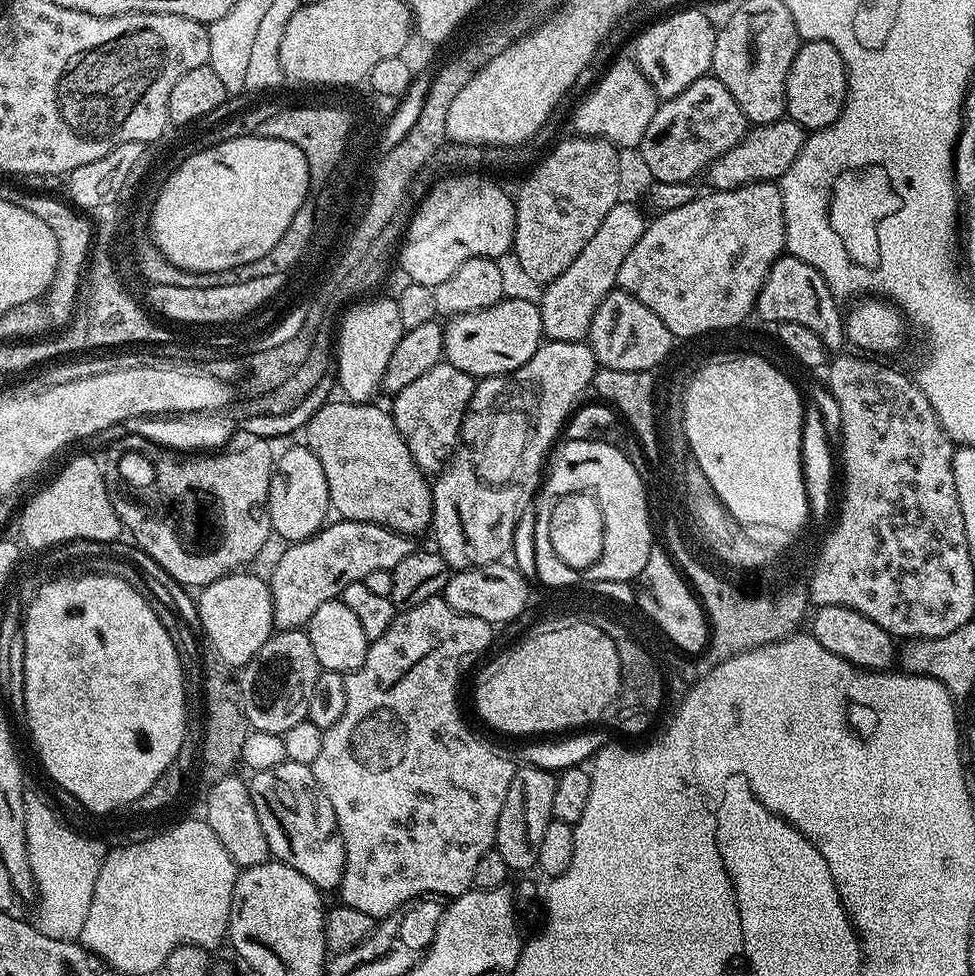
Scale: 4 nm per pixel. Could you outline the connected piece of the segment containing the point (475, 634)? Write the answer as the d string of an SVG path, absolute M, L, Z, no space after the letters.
M438 595L426 602L418 602L418 606L413 608L397 611L390 622L390 630L386 630L382 638L369 643L362 666L345 675L346 710L342 710L342 718L338 718L334 726L324 729L322 750L310 766L318 786L324 791L326 798L330 798L330 806L334 806L334 818L342 834L344 873L338 895L339 903L343 907L362 910L362 914L370 914L373 918L383 918L391 912L397 912L406 901L424 898L429 894L436 898L458 897L472 888L474 870L478 867L482 854L493 851L498 830L498 814L502 814L502 805L506 803L506 790L510 790L510 782L514 778L517 765L511 764L502 753L487 748L468 729L467 722L460 717L460 704L456 701L456 687L460 684L460 675L491 646L492 632L493 625L482 618L474 618L470 614L454 610L445 602L443 595Z

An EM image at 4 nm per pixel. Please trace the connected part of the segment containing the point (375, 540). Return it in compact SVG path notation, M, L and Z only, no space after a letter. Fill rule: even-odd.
M343 518L335 522L337 524L329 523L310 538L289 543L285 547L288 549L277 558L272 576L267 577L274 606L272 622L277 629L303 629L325 602L339 600L346 586L364 580L373 570L391 572L406 554L414 551L413 537L400 532L370 522Z

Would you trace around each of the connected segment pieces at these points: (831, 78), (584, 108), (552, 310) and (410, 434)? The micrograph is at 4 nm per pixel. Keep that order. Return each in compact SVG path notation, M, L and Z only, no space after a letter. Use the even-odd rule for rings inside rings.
M804 40L800 45L798 54L790 66L790 74L786 78L786 113L787 119L798 122L805 130L815 130L830 126L842 114L846 94L848 93L848 71L842 62L842 54L830 42L825 40Z
M635 59L616 60L609 68L603 69L602 75L590 91L575 105L575 111L571 114L571 127L576 127L575 131L581 136L599 136L602 140L609 140L616 145L617 149L635 149L644 141L646 126L650 126L650 118L654 118L658 97L656 91L650 86L646 74L636 64Z
M617 202L606 214L602 226L590 238L590 242L570 262L570 266L562 272L556 280L551 280L538 296L540 313L542 314L542 330L548 340L558 342L578 342L587 337L590 322L606 294L610 294L617 287L618 269L626 254L634 250L638 238L642 238L646 227L646 216L643 216L632 204Z
M447 362L436 364L406 390L395 393L396 400L390 405L392 420L398 426L414 462L425 473L436 474L452 459L460 442L460 427L464 412L468 409L477 381L470 374L458 370L458 366Z

